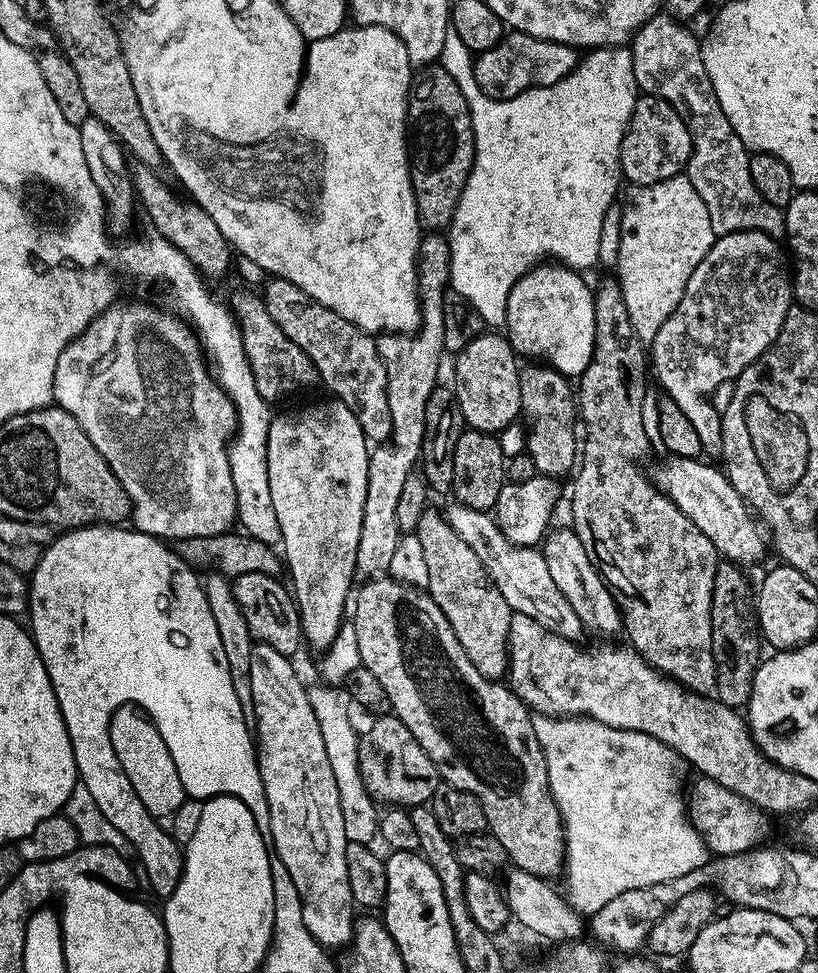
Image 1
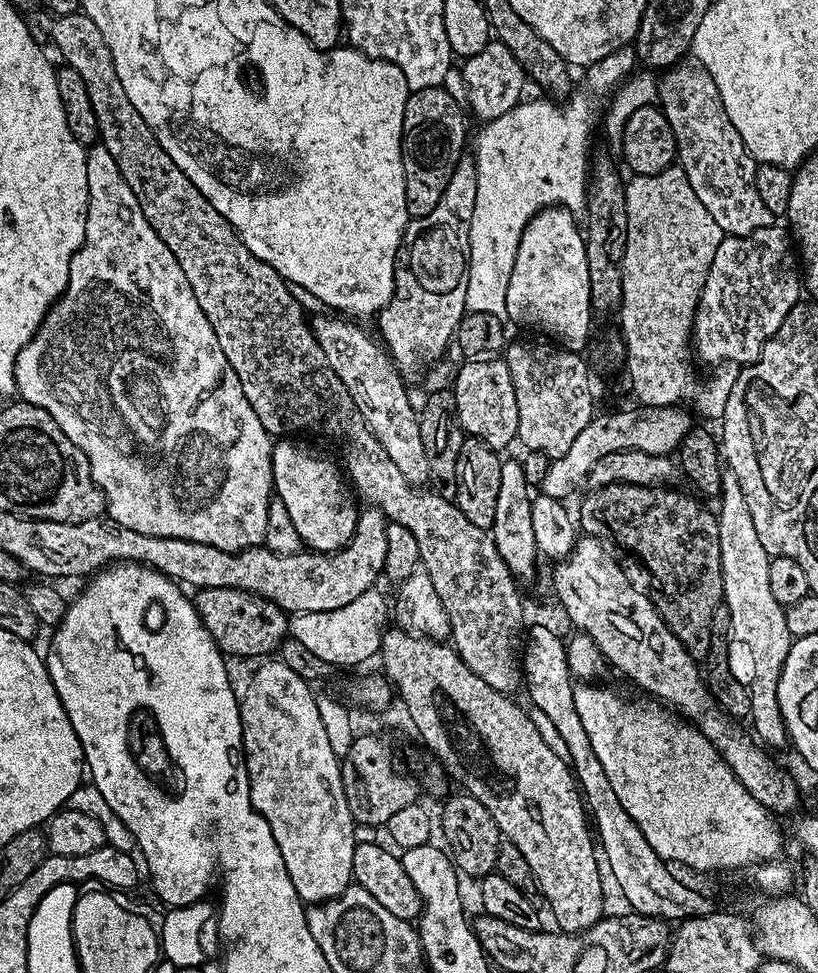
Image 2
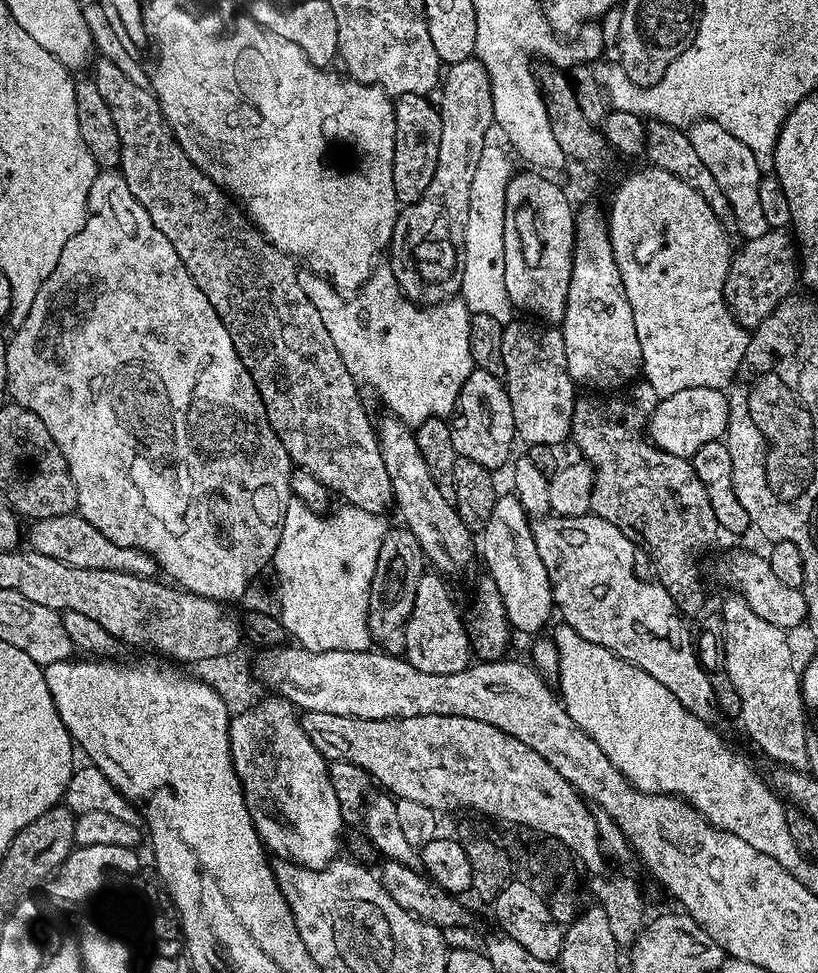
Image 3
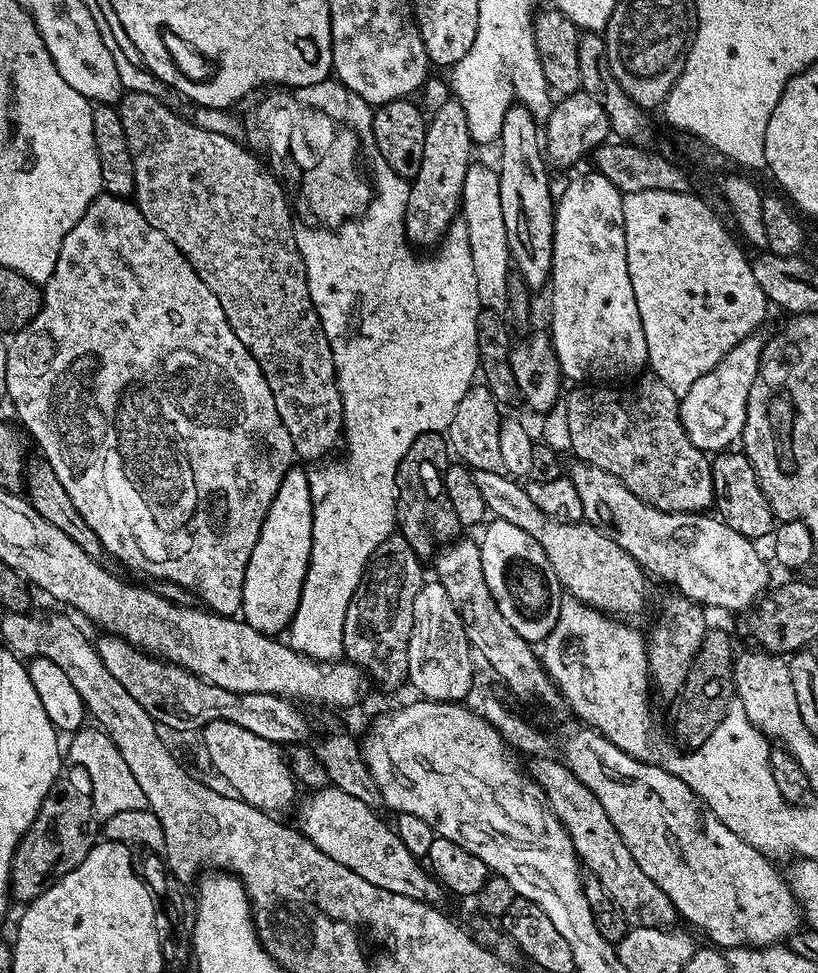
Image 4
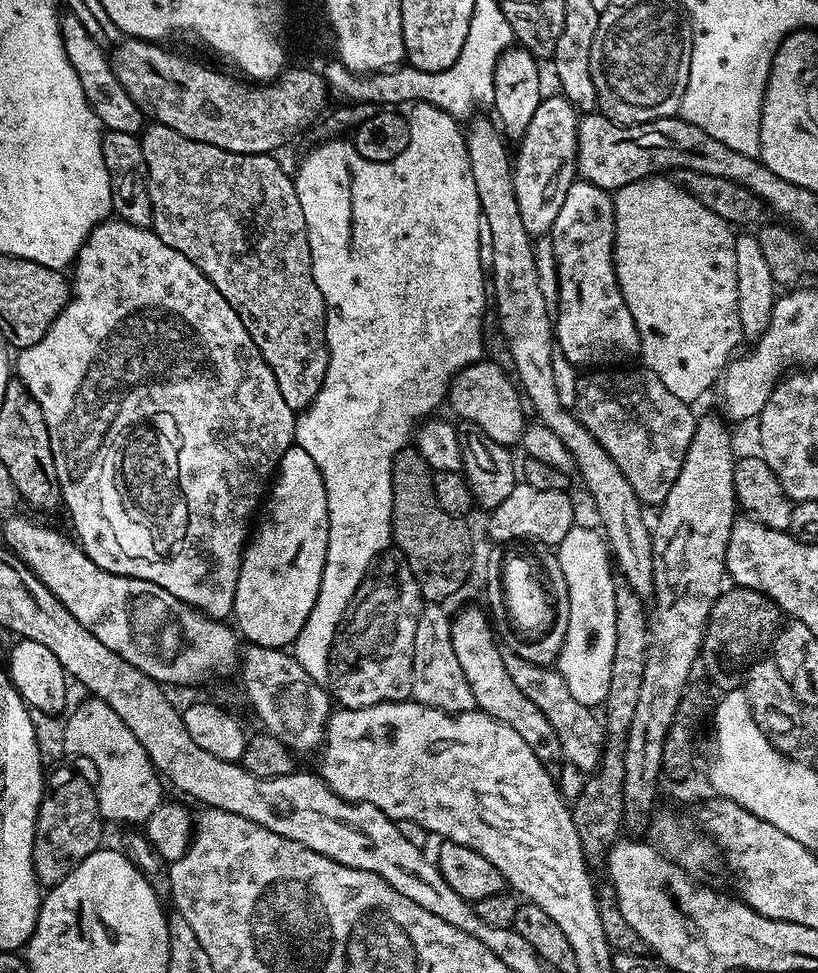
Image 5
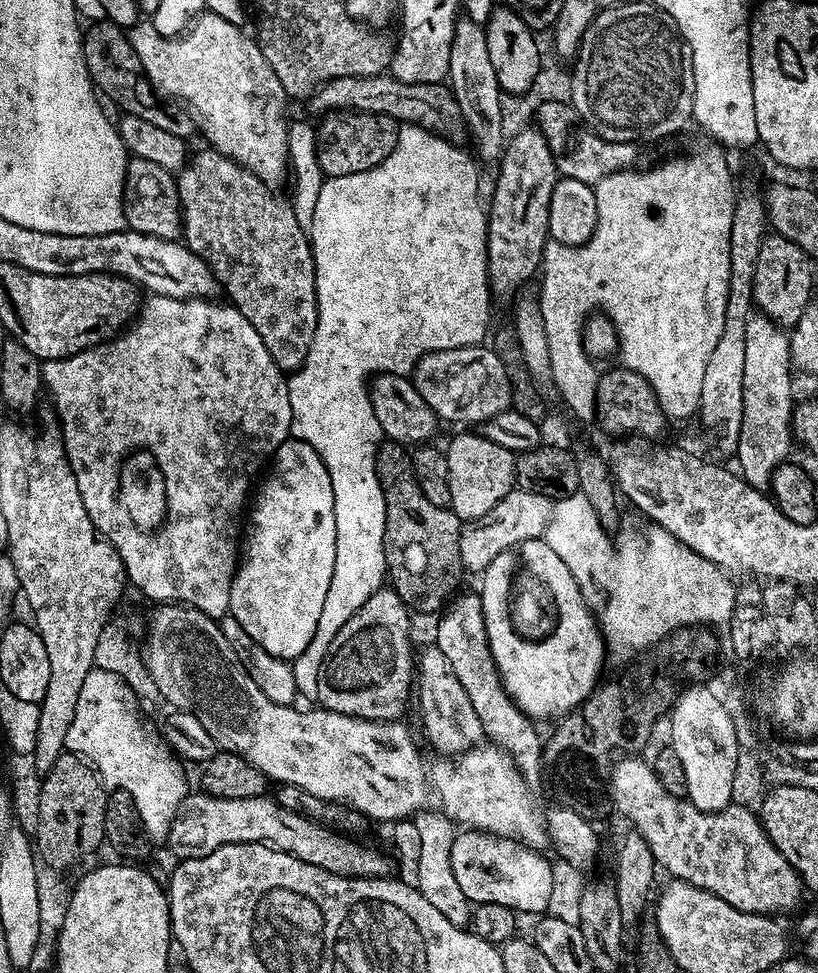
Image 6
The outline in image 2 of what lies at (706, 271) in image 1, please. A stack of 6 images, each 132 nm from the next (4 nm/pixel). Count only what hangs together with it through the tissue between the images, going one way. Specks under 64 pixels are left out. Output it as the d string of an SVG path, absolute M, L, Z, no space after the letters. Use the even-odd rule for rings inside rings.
M778 224L756 228L750 233L730 234L719 244L714 254L706 282L700 291L692 324L694 354L706 364L734 362L736 366L752 364L760 357L762 346L776 335L786 316L802 298L802 274L789 231ZM724 469L720 494L718 497L720 506L716 509L716 525L718 526L720 565L722 566L723 605L728 612L728 661L731 673L747 686L751 694L751 714L748 717L752 723L755 737L767 747L782 748L789 743L788 731L785 728L785 720L782 718L781 707L778 704L777 686L781 677L782 666L789 654L793 636L790 634L787 611L780 604L770 587L771 553L765 550L759 541L758 532L754 529L754 520L750 515L750 506L742 495L742 488L734 472Z

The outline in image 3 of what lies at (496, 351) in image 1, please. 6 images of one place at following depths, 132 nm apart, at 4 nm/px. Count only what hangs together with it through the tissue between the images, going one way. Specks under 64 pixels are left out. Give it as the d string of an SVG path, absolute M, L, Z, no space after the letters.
M481 368L473 370L458 394L448 425L450 426L450 438L454 438L454 450L457 456L470 458L470 462L478 462L478 466L486 466L490 470L502 467L512 452L512 440L517 439L514 410L510 410L508 389L504 387L503 379Z

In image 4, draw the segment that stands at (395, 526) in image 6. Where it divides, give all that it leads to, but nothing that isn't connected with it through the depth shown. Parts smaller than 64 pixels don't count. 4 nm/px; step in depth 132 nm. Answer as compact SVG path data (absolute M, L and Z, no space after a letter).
M427 432L418 434L414 438L414 446L406 450L402 462L398 466L396 475L396 522L399 535L410 542L414 554L421 558L431 557L441 546L455 541L461 535L462 525L448 501L446 486L444 485L444 472L450 463L450 445L439 432Z

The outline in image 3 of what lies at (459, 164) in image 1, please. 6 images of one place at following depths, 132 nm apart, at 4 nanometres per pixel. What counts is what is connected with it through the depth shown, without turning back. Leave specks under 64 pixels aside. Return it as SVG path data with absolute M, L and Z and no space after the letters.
M402 94L395 97L394 110L394 194L401 205L413 204L426 194L438 167L438 146L442 142L439 107L428 96Z

